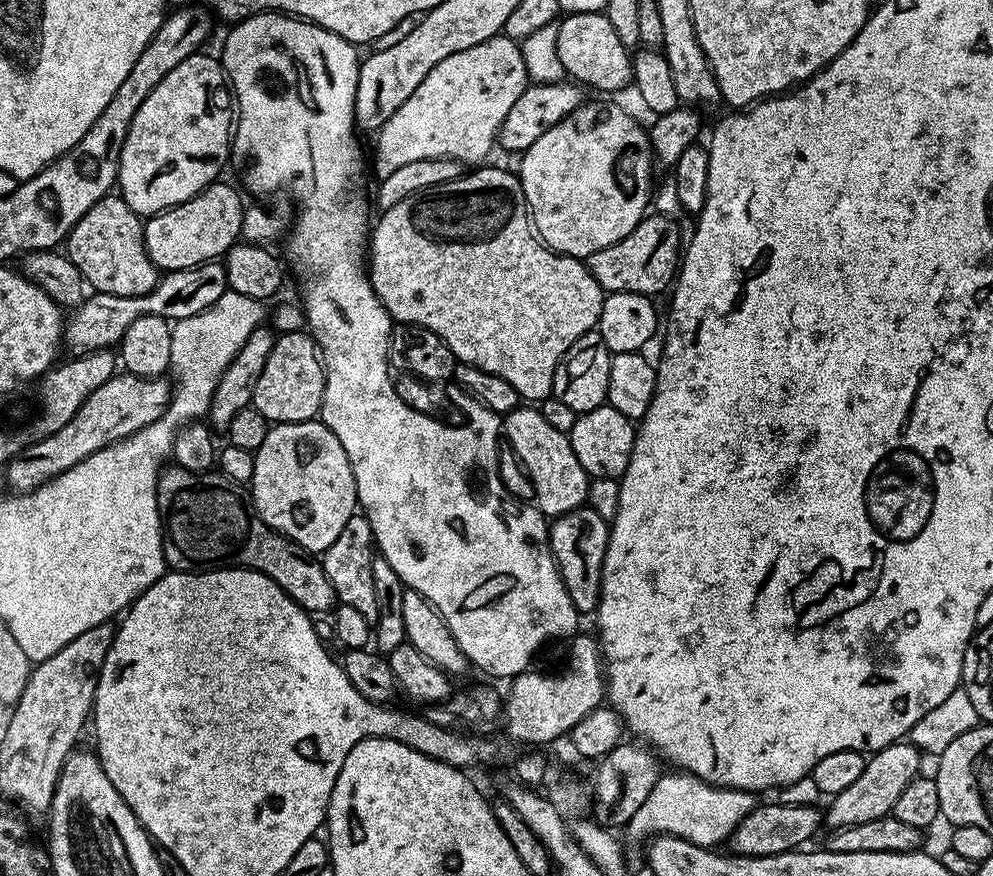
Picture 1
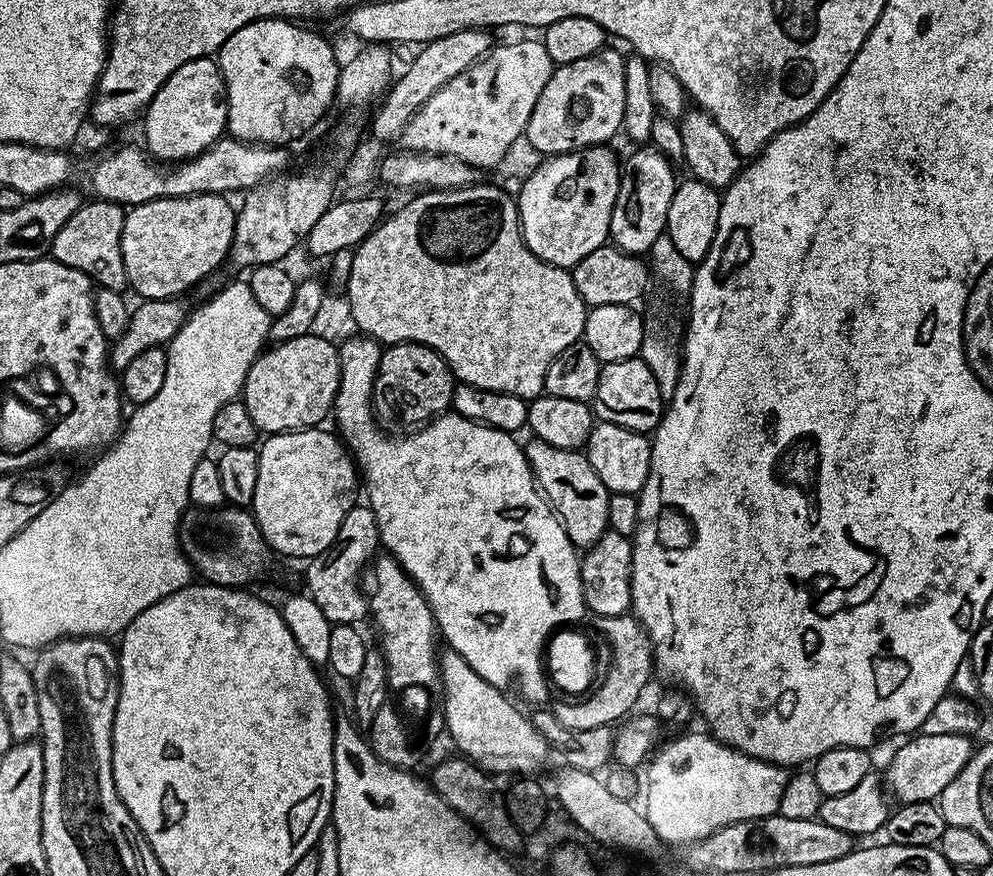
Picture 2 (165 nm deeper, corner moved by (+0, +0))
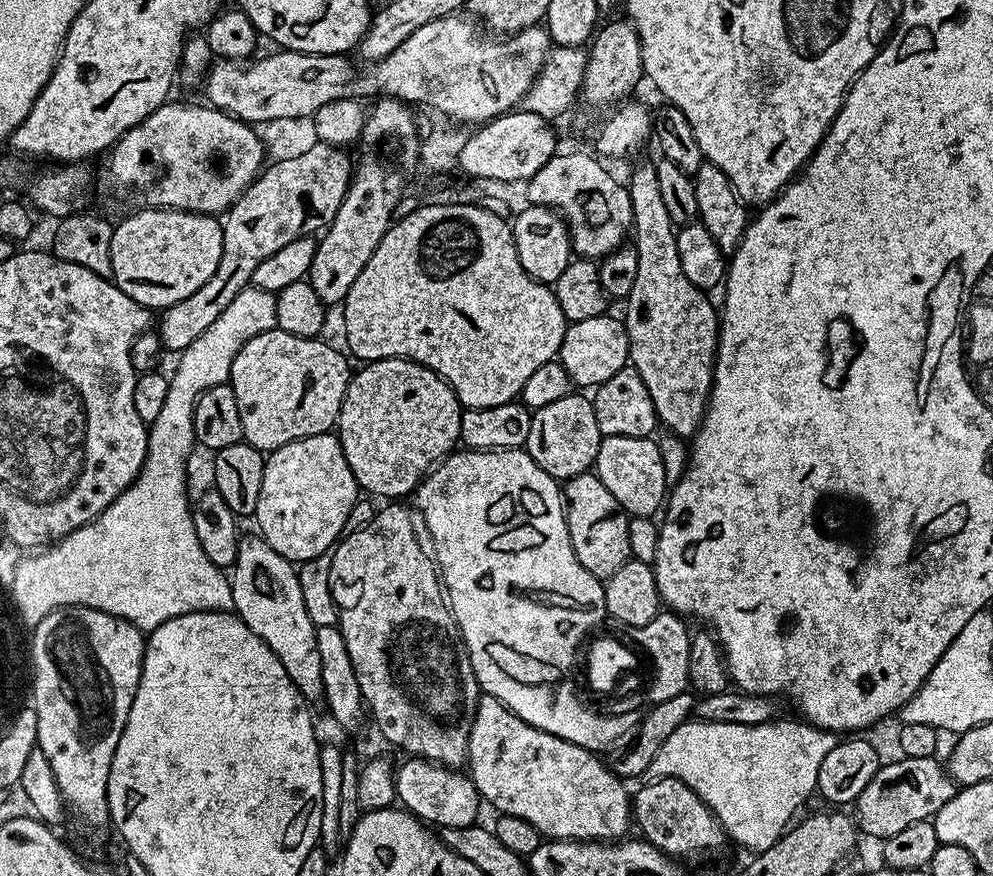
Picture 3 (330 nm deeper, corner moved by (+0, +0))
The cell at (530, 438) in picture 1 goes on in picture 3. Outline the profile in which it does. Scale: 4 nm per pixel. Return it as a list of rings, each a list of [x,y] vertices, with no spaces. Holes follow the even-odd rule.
[[[595,471],[583,472],[563,481],[562,495],[564,517],[568,523],[570,542],[574,546],[578,562],[602,582],[608,581],[632,555],[628,513],[620,505],[618,498],[614,498],[614,494],[610,494],[610,490],[602,486]]]

